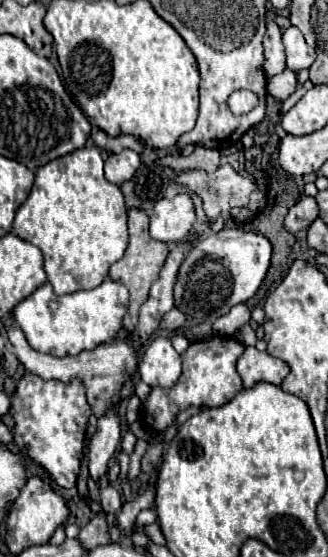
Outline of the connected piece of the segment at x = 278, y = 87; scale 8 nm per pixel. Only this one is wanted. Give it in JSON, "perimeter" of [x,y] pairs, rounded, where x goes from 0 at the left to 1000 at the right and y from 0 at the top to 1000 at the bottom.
{"perimeter":[[[869,126],[814,147],[814,162],[845,183],[863,183],[863,176],[881,176],[899,165],[899,158],[905,158],[905,136],[887,126]]]}

